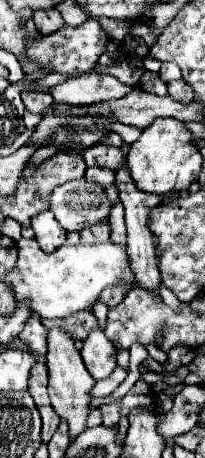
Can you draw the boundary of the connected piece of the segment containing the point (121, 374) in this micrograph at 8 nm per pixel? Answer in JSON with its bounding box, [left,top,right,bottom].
[91,367,127,397]

